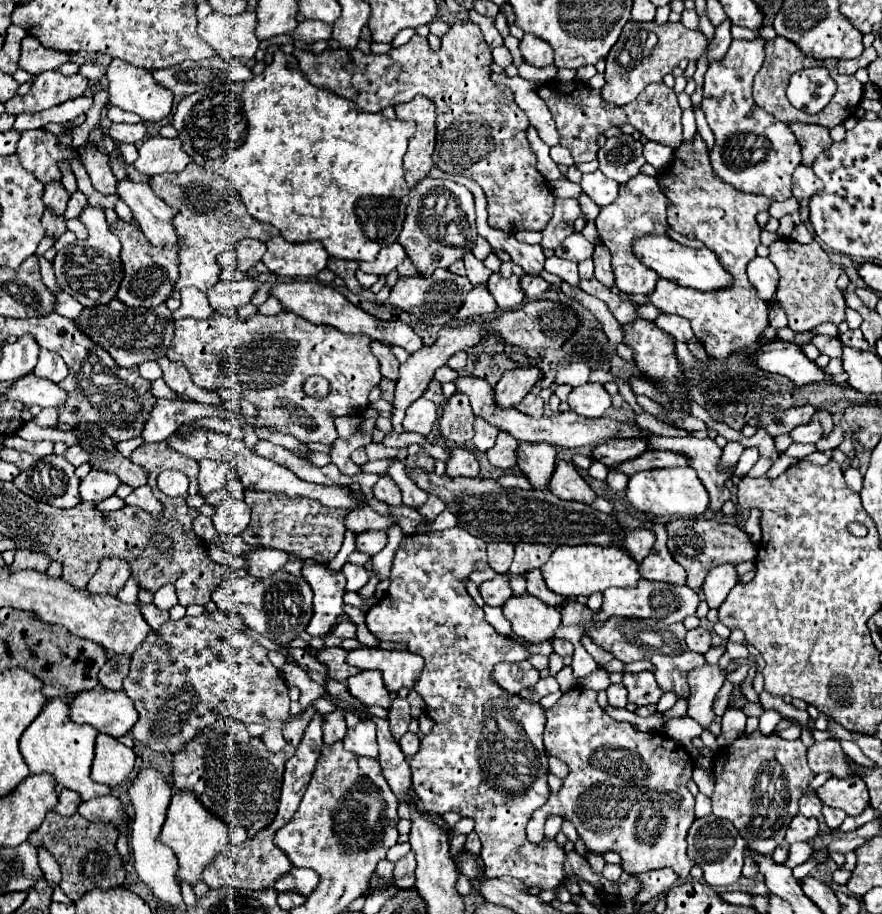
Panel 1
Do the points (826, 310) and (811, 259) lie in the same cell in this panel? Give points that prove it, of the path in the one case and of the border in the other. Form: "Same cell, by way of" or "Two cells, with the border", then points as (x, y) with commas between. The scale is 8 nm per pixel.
Same cell, by way of (824, 285)

